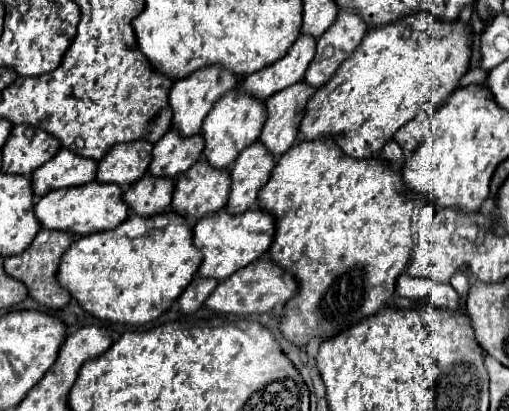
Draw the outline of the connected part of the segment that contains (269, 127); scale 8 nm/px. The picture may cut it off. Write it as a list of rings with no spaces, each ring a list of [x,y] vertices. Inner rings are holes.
[[[300,81],[266,99],[268,119],[264,123],[260,141],[274,155],[282,155],[292,143],[296,143],[300,121],[314,93],[316,93],[316,87]]]

